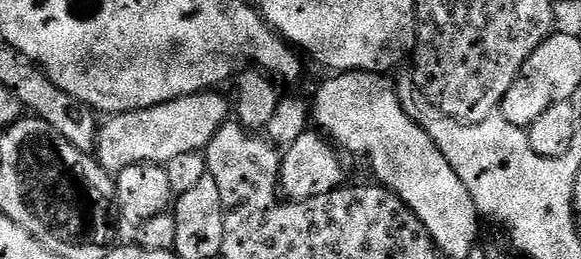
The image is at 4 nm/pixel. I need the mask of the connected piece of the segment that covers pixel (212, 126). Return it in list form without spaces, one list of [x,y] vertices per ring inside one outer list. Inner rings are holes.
[[[218,89],[203,90],[199,94],[190,94],[181,96],[177,100],[169,100],[159,105],[153,105],[145,109],[130,110],[127,113],[112,115],[105,126],[100,127],[98,131],[95,149],[96,159],[99,165],[106,168],[108,173],[118,174],[125,167],[137,163],[157,163],[166,165],[169,160],[178,157],[181,153],[193,152],[197,150],[204,151],[206,146],[216,135],[217,131],[224,125],[231,116],[231,106],[227,98]]]

